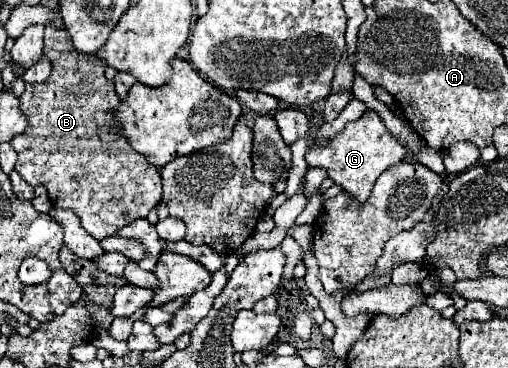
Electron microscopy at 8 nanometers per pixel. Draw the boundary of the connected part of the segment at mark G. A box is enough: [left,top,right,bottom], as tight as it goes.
[306,110,408,202]

